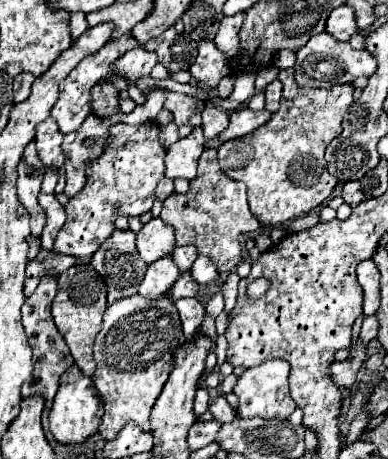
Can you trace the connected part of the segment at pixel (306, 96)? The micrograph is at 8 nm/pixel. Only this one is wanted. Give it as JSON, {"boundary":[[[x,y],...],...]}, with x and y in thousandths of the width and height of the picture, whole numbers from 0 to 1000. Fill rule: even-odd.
{"boundary":[[[724,153],[729,214],[719,244],[657,288],[570,314],[564,362],[595,392],[637,401],[642,453],[683,492],[714,492],[771,475],[827,449],[874,401],[843,375],[838,322],[879,292],[879,266],[894,235],[910,227],[905,183],[863,192],[776,192],[760,179],[755,153]]]}

